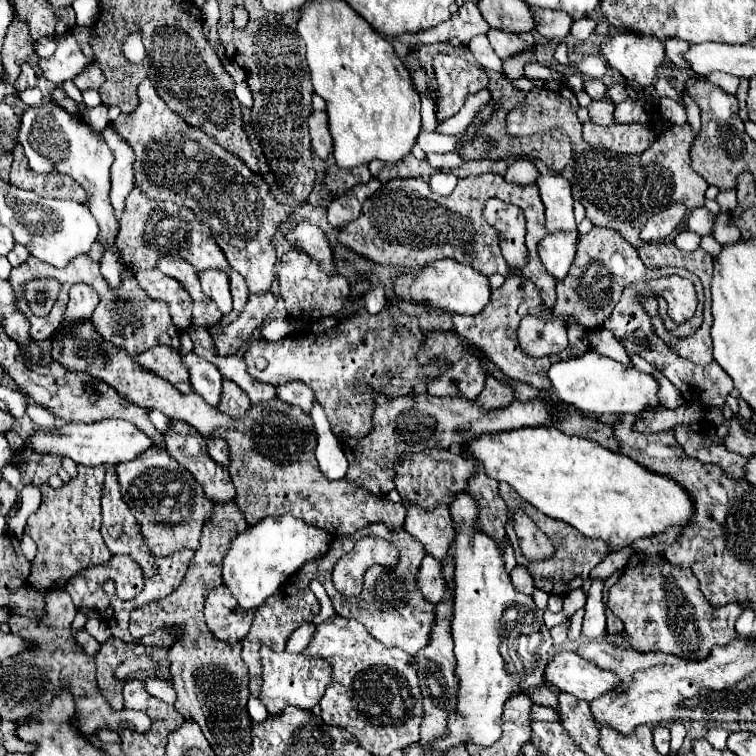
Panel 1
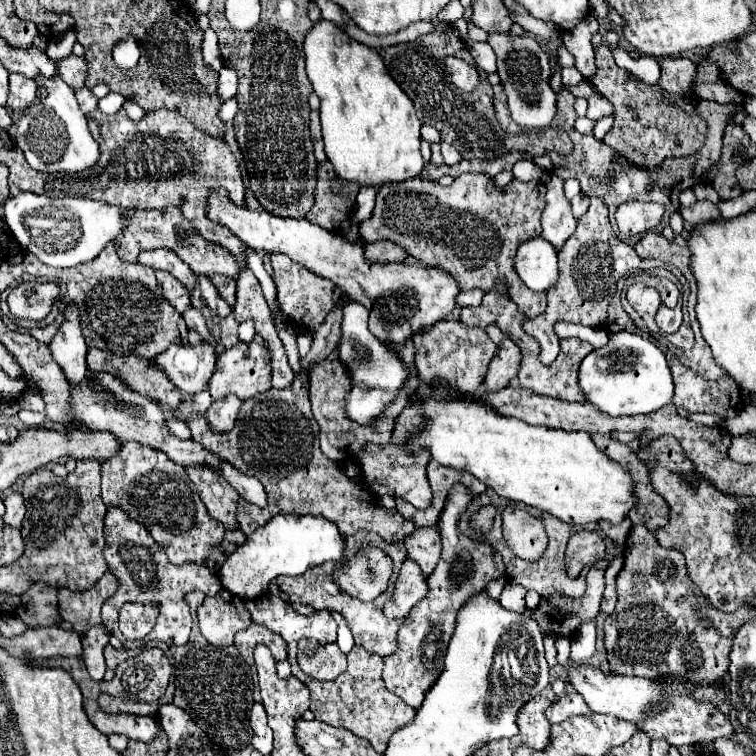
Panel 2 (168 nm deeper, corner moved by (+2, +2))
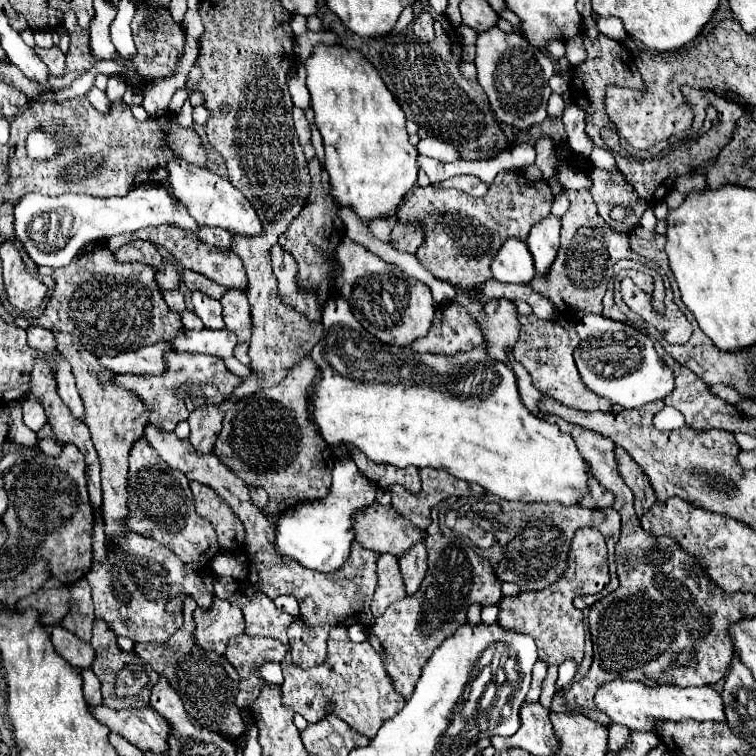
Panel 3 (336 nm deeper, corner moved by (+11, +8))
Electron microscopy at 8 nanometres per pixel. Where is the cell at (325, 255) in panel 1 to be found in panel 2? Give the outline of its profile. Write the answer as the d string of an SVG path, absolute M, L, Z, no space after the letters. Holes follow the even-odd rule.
M222 187L210 191L206 217L218 225L228 227L248 247L266 253L284 253L312 273L336 283L348 299L362 303L370 311L368 327L370 333L380 341L390 339L392 343L406 343L406 339L420 335L448 317L456 307L454 299L460 289L446 271L406 263L370 263L364 257L362 245L350 243L344 237L334 235L306 219L282 219L270 215L268 211L238 207Z

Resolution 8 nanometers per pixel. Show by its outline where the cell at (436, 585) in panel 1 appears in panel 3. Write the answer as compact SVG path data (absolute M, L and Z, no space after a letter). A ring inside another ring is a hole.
M383 553L377 561L377 589L371 601L371 613L375 617L381 617L387 609L387 605L403 599L407 595L405 583L399 571L399 561L391 553Z

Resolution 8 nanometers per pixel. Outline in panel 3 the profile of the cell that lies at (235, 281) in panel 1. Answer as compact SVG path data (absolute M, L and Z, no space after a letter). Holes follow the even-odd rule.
M185 271L183 279L185 279L185 285L189 287L189 291L203 291L213 299L221 299L223 293L227 291L223 285L217 285L209 277L205 277L201 273L195 273L195 271Z

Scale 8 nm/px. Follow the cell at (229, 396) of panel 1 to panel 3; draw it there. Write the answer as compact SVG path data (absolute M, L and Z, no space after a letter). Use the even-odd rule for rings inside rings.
M203 405L195 409L187 421L191 425L191 435L189 435L191 445L201 453L211 453L213 441L221 431L223 411L217 405Z

